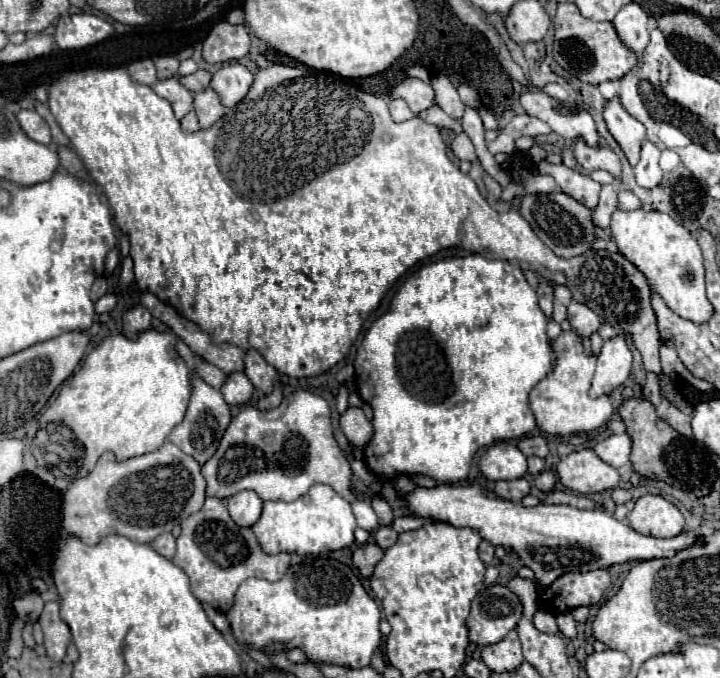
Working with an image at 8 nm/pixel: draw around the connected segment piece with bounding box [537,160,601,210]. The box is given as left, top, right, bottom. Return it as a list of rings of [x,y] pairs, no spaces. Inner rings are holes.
[[[539,162],[537,164],[537,170],[541,174],[549,174],[553,176],[553,180],[557,182],[559,190],[569,194],[571,198],[575,198],[577,202],[585,204],[587,208],[595,208],[597,206],[597,200],[599,200],[599,190],[601,190],[601,184],[597,184],[591,176],[579,172],[579,170],[573,170],[573,168],[567,168],[565,164],[549,164],[549,162]]]

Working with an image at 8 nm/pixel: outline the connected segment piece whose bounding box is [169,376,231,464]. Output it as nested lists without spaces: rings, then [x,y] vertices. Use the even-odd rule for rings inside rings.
[[[193,376],[193,392],[191,392],[191,402],[185,414],[185,420],[173,428],[173,432],[169,434],[169,440],[185,454],[193,456],[199,464],[205,464],[217,450],[219,440],[227,428],[227,424],[231,422],[231,410],[223,400],[223,394],[215,388],[211,388],[209,384],[205,384],[199,376]]]

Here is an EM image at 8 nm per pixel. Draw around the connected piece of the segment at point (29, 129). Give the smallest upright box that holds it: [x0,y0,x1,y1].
[17,110,51,144]

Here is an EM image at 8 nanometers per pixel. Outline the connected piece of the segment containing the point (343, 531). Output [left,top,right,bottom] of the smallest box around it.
[253,484,357,554]

